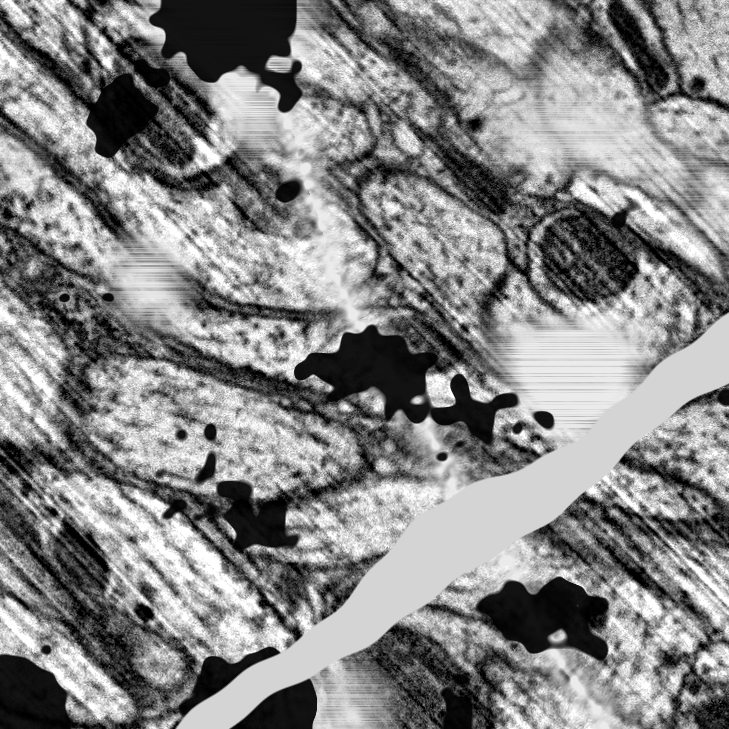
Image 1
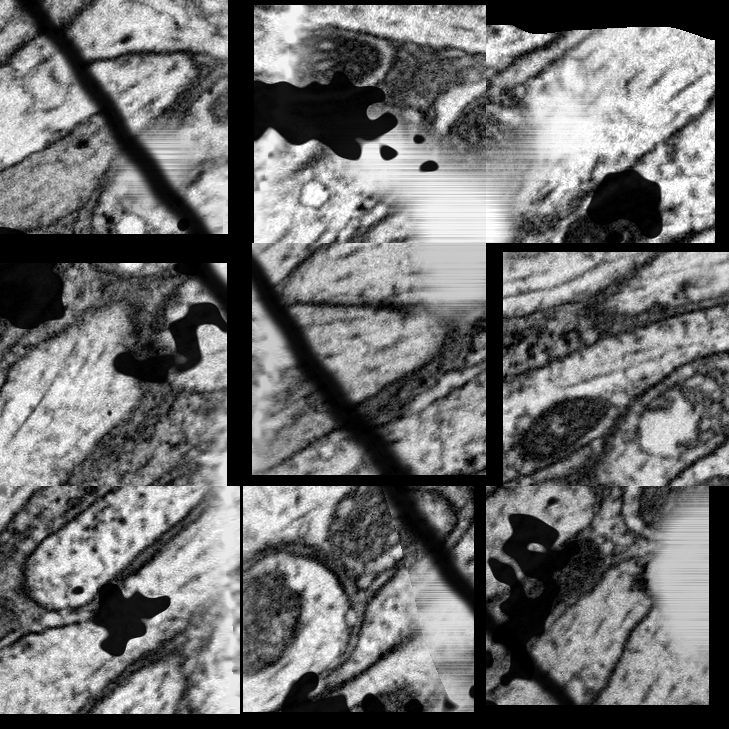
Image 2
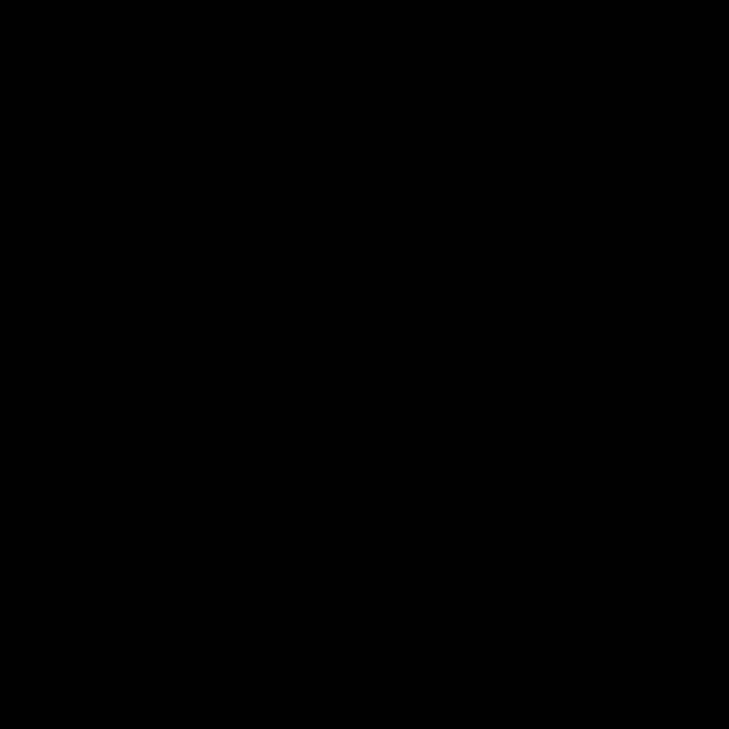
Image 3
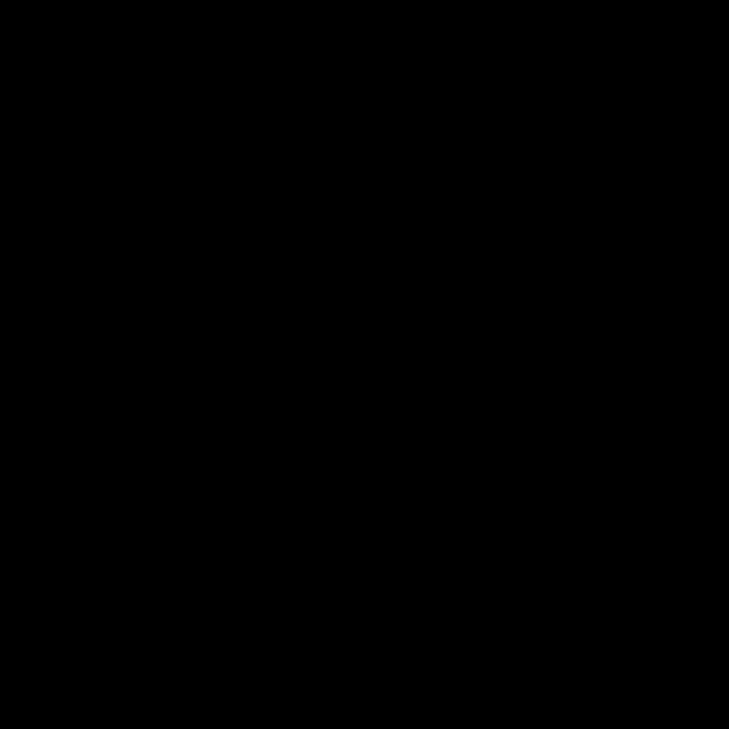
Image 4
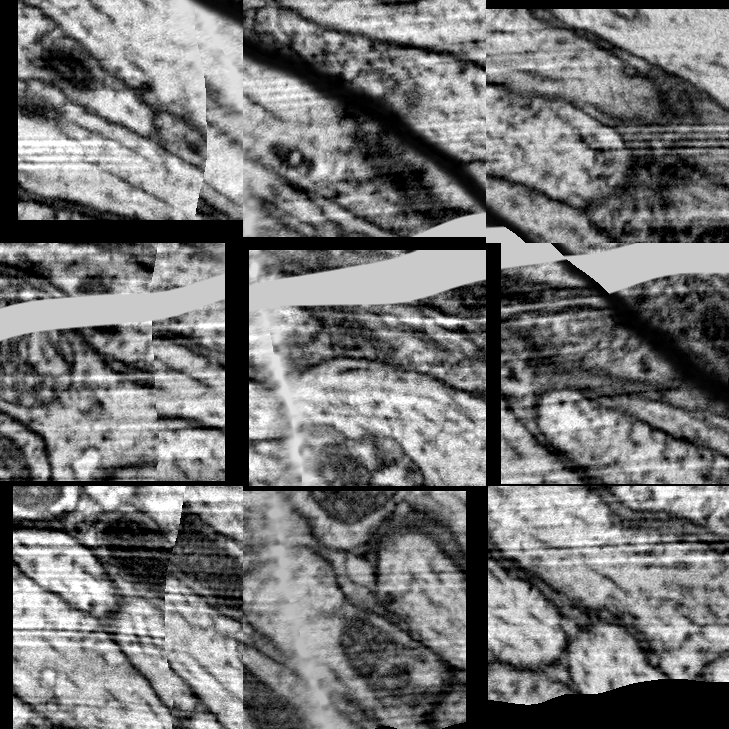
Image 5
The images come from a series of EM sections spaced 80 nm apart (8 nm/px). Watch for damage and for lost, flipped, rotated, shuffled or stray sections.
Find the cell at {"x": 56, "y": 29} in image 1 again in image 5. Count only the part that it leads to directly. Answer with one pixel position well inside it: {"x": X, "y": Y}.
{"x": 606, "y": 666}

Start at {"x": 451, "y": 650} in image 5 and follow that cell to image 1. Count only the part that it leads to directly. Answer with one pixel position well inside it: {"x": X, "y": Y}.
{"x": 180, "y": 100}

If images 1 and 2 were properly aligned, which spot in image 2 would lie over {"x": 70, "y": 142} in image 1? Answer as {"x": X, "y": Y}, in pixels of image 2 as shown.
{"x": 174, "y": 569}

